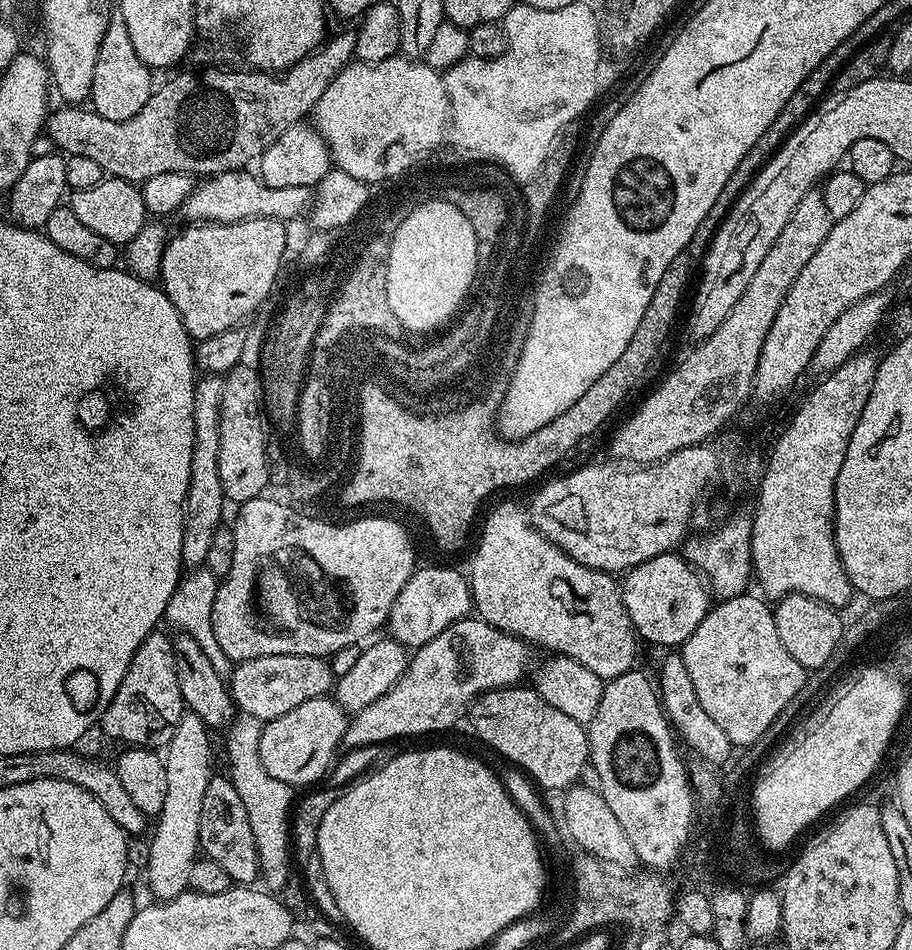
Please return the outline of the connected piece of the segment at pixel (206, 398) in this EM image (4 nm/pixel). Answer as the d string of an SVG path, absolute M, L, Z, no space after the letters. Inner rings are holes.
M201 375L196 382L194 394L194 458L190 458L190 486L184 499L184 525L182 526L182 558L184 568L199 569L214 540L214 534L222 527L226 501L222 490L222 478L218 474L218 426L220 425L220 395L224 382L218 376Z

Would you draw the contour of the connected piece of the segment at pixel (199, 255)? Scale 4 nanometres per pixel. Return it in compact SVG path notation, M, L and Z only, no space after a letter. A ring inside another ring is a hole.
M239 220L233 224L210 224L207 222L192 222L181 230L177 236L169 235L164 245L162 262L160 263L159 283L163 292L170 298L172 308L178 310L183 324L186 326L189 337L193 341L205 340L214 334L222 334L222 330L230 330L237 327L268 295L272 292L272 287L276 284L276 275L280 272L280 263L284 260L284 247L288 244L288 236L284 233L285 225L278 220Z

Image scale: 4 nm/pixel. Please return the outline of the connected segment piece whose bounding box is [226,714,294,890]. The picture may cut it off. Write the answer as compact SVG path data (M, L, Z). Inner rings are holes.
M237 715L226 729L228 735L228 764L232 767L230 779L234 790L242 797L246 814L250 814L250 830L254 830L254 842L258 846L260 876L272 890L283 889L289 883L288 856L290 860L290 817L294 811L294 790L278 778L266 774L262 758L258 754L258 742L262 742L265 721L253 716Z

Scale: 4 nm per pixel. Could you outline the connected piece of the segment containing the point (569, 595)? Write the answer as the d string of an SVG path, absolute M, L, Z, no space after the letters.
M500 504L489 514L472 556L470 587L475 615L490 626L508 636L517 636L529 646L549 648L549 653L574 658L582 666L592 664L592 600L600 600L600 572L570 558L537 532L523 507Z

